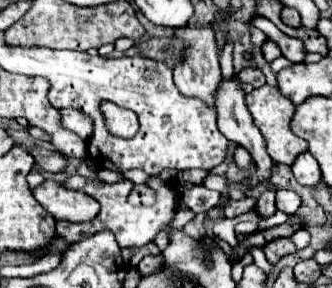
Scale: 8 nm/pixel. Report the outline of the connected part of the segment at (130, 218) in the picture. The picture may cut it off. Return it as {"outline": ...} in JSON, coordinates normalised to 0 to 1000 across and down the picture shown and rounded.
{"outline":[[[211,611],[211,625],[199,632],[205,653],[217,660],[253,660],[265,681],[277,681],[295,708],[301,708],[301,736],[295,736],[295,757],[289,771],[259,771],[259,778],[217,778],[211,806],[217,806],[217,826],[193,826],[199,847],[223,847],[247,826],[265,826],[265,819],[283,819],[289,806],[325,792],[343,806],[349,833],[355,833],[355,854],[361,861],[398,861],[398,854],[440,854],[452,840],[470,833],[470,813],[482,799],[506,799],[512,771],[524,764],[524,743],[530,743],[530,722],[536,722],[536,667],[530,667],[530,639],[518,632],[500,632],[476,611],[452,611],[446,618],[446,646],[470,667],[470,701],[458,715],[398,715],[386,701],[386,681],[398,667],[398,632],[367,618],[361,632],[343,632],[343,639],[319,639],[319,632],[301,632],[301,625],[265,625],[253,611]]]}

